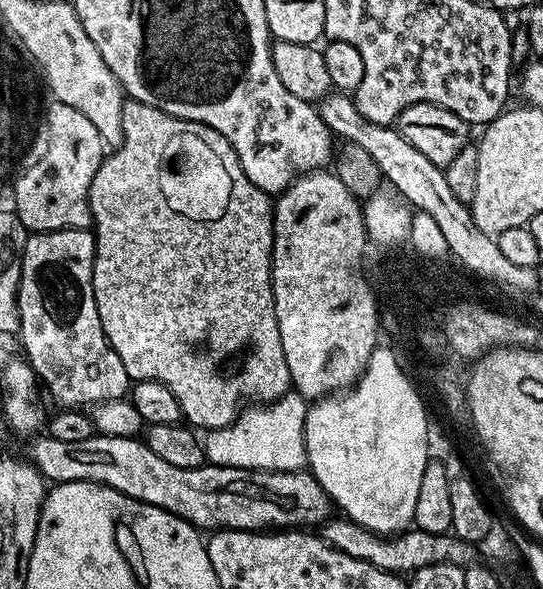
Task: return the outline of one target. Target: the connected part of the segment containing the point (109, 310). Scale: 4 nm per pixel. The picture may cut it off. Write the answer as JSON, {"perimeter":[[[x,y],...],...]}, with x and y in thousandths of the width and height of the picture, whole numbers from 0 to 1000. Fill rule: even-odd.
{"perimeter":[[[232,170],[225,175],[225,244],[204,253],[193,263],[177,292],[169,299],[169,319],[166,321],[166,367],[169,372],[169,396],[173,399],[173,460],[169,462],[169,496],[177,509],[177,530],[184,530],[184,550],[192,557],[192,570],[199,584],[221,604],[221,618],[228,618],[228,632],[247,649],[265,645],[287,645],[331,679],[335,708],[352,725],[372,733],[403,730],[424,723],[438,710],[442,693],[455,686],[488,686],[506,683],[519,676],[536,660],[530,618],[523,611],[523,584],[516,584],[516,550],[508,550],[508,523],[505,521],[505,491],[497,480],[497,436],[505,426],[505,343],[499,331],[490,329],[471,312],[464,312],[449,299],[449,292],[438,285],[438,268],[433,265],[427,244],[405,224],[379,221],[379,248],[385,258],[405,278],[413,278],[413,289],[420,292],[422,311],[427,311],[424,334],[413,343],[413,355],[401,368],[387,377],[363,377],[354,380],[346,374],[343,387],[331,387],[331,360],[309,353],[309,340],[302,340],[302,319],[295,319],[295,299],[298,297],[298,273],[302,258],[317,238],[337,219],[335,202],[287,183],[280,177]]]}

